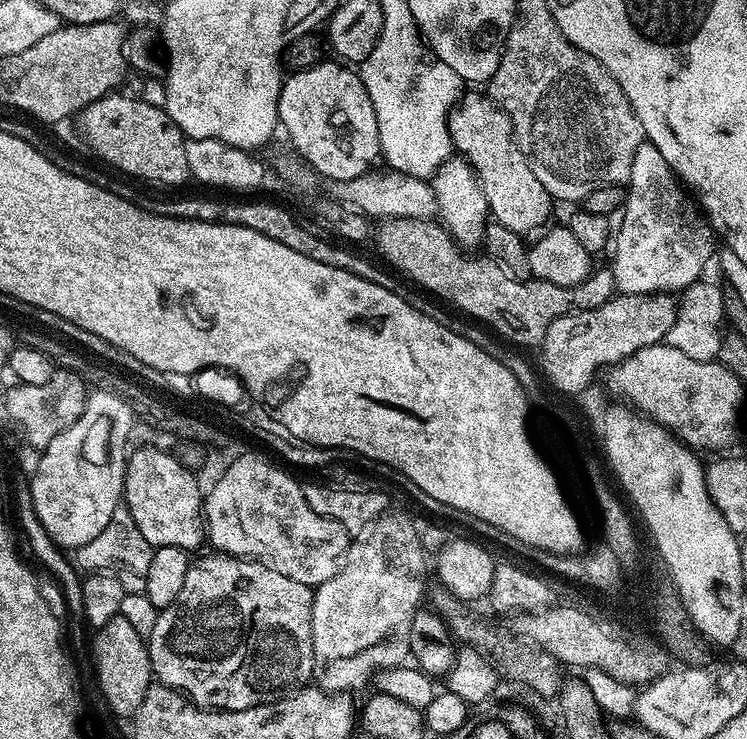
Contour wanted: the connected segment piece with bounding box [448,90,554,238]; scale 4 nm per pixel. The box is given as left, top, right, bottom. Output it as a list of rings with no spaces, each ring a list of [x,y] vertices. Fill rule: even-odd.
[[[480,90],[465,91],[448,115],[448,129],[453,149],[476,175],[493,221],[516,232],[521,238],[527,237],[527,232],[535,233],[549,223],[547,220],[554,205],[553,197],[549,196],[542,182],[534,178],[530,162],[526,162],[522,150],[518,150],[512,138],[510,118],[493,102],[491,96]]]

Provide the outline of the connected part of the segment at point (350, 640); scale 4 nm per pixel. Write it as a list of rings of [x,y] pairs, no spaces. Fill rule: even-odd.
[[[389,510],[351,537],[338,574],[315,585],[312,598],[314,680],[325,692],[348,694],[369,683],[377,670],[401,667],[409,659],[410,622],[421,607],[426,553],[418,538],[418,524],[404,512]]]

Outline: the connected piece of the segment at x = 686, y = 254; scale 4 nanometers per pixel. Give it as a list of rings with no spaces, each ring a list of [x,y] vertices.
[[[645,142],[638,146],[638,150],[634,150],[634,166],[630,166],[630,178],[626,188],[622,211],[618,216],[620,229],[617,232],[615,229],[614,243],[610,248],[612,280],[616,283],[615,291],[625,296],[676,294],[695,284],[705,275],[704,267],[707,266],[708,259],[711,256],[713,259],[714,233],[707,219],[702,215],[701,209],[693,203],[689,193],[676,179],[676,174],[666,162],[666,158],[658,154],[658,146]]]

